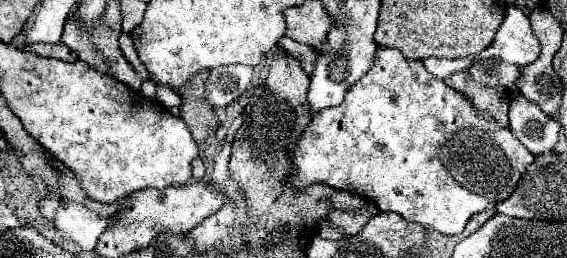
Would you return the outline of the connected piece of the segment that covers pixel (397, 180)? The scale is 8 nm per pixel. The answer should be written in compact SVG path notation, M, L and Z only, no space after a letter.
M377 47L373 67L347 91L339 107L313 115L295 153L361 161L357 195L375 203L379 213L399 213L405 221L457 235L483 207L505 201L525 167L535 161L507 127L508 111L499 111L493 119L431 75L423 61L405 59L397 49Z

